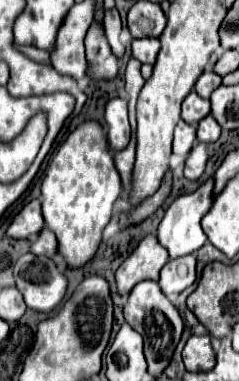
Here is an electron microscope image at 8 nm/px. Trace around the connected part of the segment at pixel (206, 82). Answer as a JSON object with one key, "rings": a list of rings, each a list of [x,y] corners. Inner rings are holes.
{"rings":[[[207,69],[207,71],[199,77],[199,81],[197,81],[197,85],[195,85],[195,91],[197,91],[203,99],[209,99],[211,93],[213,93],[219,85],[221,85],[221,77],[215,75],[211,69]]]}

